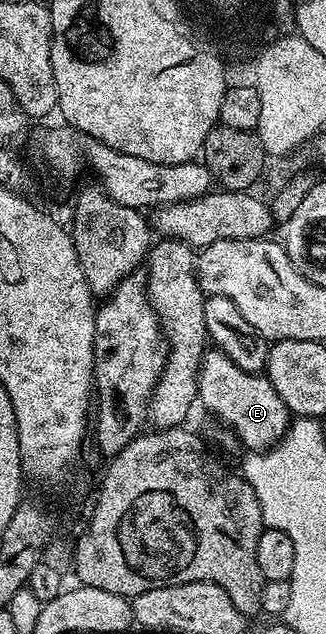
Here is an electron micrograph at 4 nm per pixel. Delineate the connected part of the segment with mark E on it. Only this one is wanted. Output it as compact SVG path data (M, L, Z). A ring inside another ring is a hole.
M212 347L206 348L201 356L201 366L197 372L197 395L199 405L209 413L214 413L225 425L233 428L233 433L246 445L249 451L264 451L280 438L281 434L289 428L291 424L291 414L289 409L279 399L275 387L270 383L268 376L261 373L248 373L239 367L227 355L223 355Z

